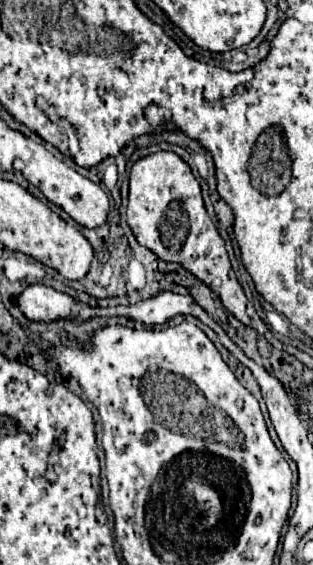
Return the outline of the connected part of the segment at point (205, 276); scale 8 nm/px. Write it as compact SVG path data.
M157 152L133 164L127 222L141 246L149 248L159 260L181 264L203 284L207 284L239 322L267 336L269 328L257 316L253 304L245 298L245 292L239 286L225 252L225 242L205 212L201 186L191 174L189 166L175 152Z

